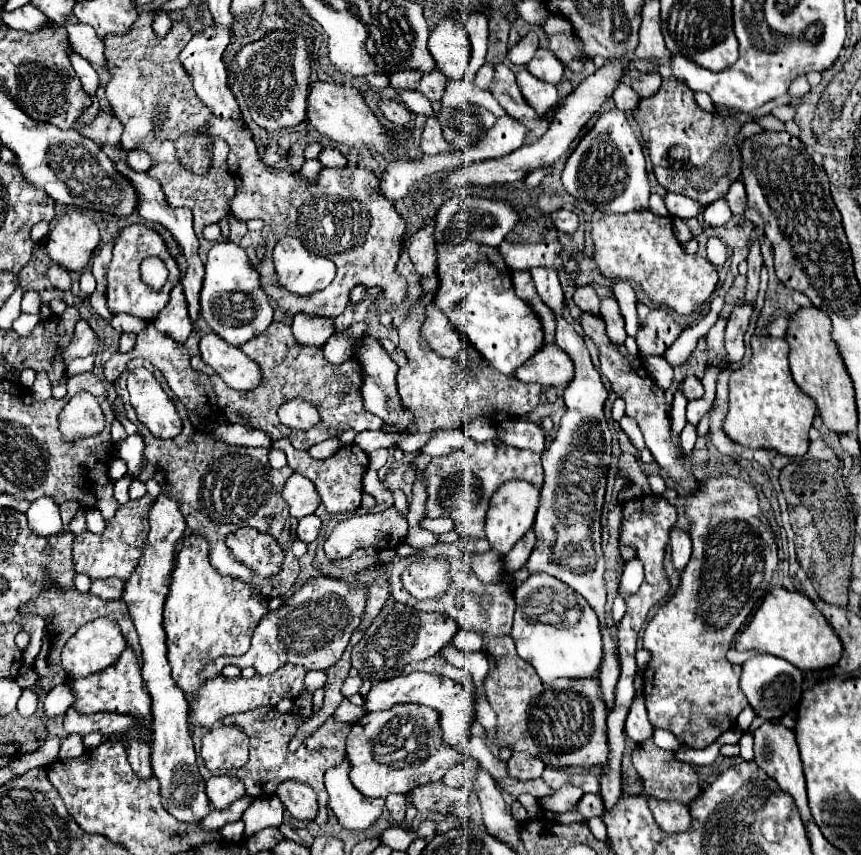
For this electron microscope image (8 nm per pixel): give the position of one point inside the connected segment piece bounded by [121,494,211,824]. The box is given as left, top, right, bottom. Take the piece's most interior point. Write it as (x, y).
(174, 763)

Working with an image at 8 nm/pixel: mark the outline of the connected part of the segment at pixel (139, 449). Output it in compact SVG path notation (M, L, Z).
M139 434L127 436L119 446L117 446L117 456L127 462L127 472L131 476L137 476L141 470L143 462L143 438Z

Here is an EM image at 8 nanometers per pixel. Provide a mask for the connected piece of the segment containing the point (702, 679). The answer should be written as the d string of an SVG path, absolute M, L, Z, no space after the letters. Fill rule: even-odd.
M583 314L583 330L585 334L599 346L601 374L611 382L613 392L625 400L627 414L637 420L645 444L651 450L653 458L667 474L667 480L675 486L687 490L685 494L685 516L689 520L689 538L693 544L693 554L689 564L683 570L681 584L677 592L657 608L655 616L649 620L643 632L643 648L651 652L651 660L643 670L643 698L649 712L649 722L655 728L665 728L673 732L681 744L707 748L713 744L725 730L735 726L739 712L747 706L747 698L739 688L741 666L729 664L725 654L735 642L735 634L747 622L749 614L757 606L757 602L767 594L773 572L779 564L777 542L771 530L769 520L763 520L763 508L757 498L757 490L753 484L733 478L727 472L721 472L717 478L709 478L707 482L699 482L683 464L681 448L671 440L671 426L667 420L667 400L663 390L655 386L653 378L645 372L643 362L633 360L625 346L613 344L605 334L605 322L591 314Z

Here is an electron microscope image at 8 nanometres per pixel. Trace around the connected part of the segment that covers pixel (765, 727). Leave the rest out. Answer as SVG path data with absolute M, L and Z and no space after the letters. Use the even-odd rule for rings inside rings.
M767 720L765 724L761 724L755 732L755 762L785 790L795 798L795 804L799 808L801 820L807 822L809 814L809 806L807 806L807 792L805 792L805 778L803 778L803 768L801 768L801 760L799 760L799 748L795 742L795 732L785 728L781 722L771 722Z

